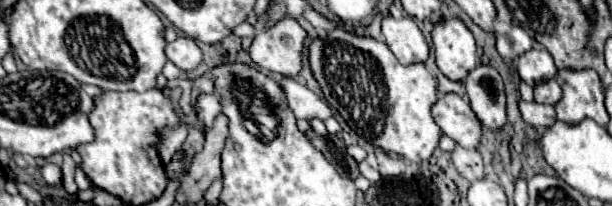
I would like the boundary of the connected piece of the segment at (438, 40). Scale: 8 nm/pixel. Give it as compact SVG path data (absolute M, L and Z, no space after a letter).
M457 18L435 24L433 46L437 66L449 80L465 80L465 76L477 66L475 38Z

